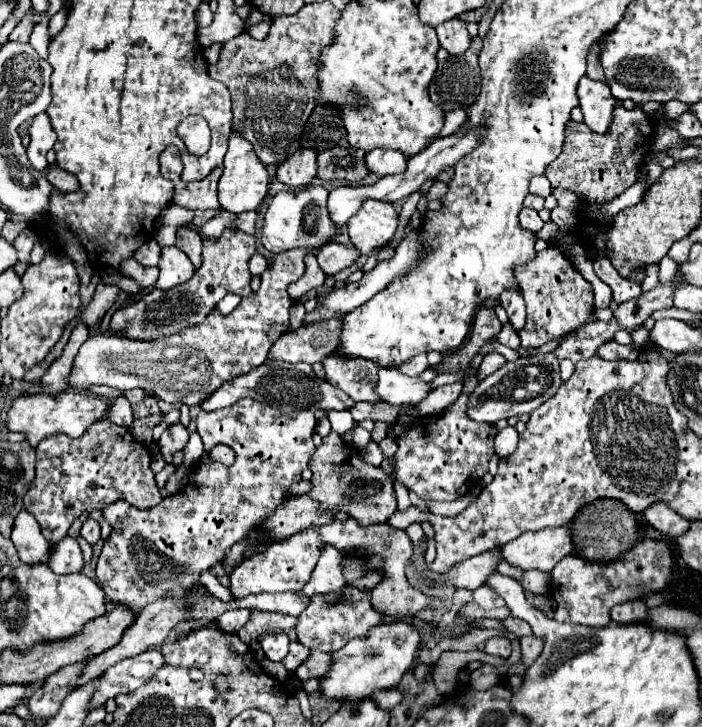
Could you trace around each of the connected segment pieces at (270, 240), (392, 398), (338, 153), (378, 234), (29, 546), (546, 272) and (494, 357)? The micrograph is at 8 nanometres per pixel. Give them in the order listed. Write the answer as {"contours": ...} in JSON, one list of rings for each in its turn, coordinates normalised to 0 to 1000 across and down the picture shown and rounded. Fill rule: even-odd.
{"contours":[[[[440,254],[432,263],[397,263],[377,293],[373,314],[373,337],[389,348],[403,348],[423,340],[449,340],[449,334],[466,334],[480,320],[480,312],[466,296],[466,268],[463,257]],[[406,290],[406,304],[403,304]]],[[[540,505],[537,543],[560,557],[594,557],[614,541],[614,530],[603,527],[597,519],[580,519],[566,508]]],[[[474,202],[454,210],[452,224],[454,235],[452,243],[472,249],[472,246],[494,246],[494,249],[514,249],[526,241],[520,227],[517,205],[506,202]]],[[[523,274],[511,285],[511,290],[497,301],[494,318],[500,334],[514,348],[526,348],[537,340],[546,340],[563,323],[566,309],[568,298],[557,279]]],[[[36,700],[21,714],[16,744],[27,761],[27,769],[36,777],[70,774],[70,761],[75,750],[61,739],[56,719]]],[[[782,337],[782,343],[776,345],[768,345],[765,354],[751,362],[751,367],[736,367],[734,381],[739,384],[742,403],[751,417],[751,447],[745,450],[745,455],[739,455],[745,480],[759,480],[782,469],[802,466],[808,458],[836,444],[845,433],[842,389],[830,384],[830,378],[791,337]]],[[[698,484],[689,492],[682,505],[681,521],[682,527],[689,523],[695,516],[704,513],[711,505],[721,499],[721,494],[708,484]]]]}

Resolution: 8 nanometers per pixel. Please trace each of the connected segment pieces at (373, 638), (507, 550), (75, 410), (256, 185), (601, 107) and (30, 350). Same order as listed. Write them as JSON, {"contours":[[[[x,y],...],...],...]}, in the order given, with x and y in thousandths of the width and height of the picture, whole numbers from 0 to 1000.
{"contours":[[[[574,854],[528,862],[520,876],[506,876],[480,895],[472,895],[472,917],[454,934],[454,953],[466,964],[514,967],[534,948],[557,948],[568,939],[577,923],[588,917],[597,893],[597,868]]],[[[782,725],[762,733],[745,733],[734,744],[714,752],[722,774],[745,785],[788,785],[788,780],[819,758],[811,725]]],[[[84,541],[78,543],[41,543],[41,546],[27,546],[19,552],[13,571],[10,571],[10,587],[13,593],[27,593],[38,598],[38,607],[44,615],[51,615],[58,604],[64,604],[67,598],[78,598],[78,596],[93,596],[98,601],[115,601],[127,585],[132,585],[135,579],[147,579],[152,576],[152,565],[158,563],[158,552],[144,549],[144,546],[130,546],[121,541]]],[[[343,186],[326,188],[326,208],[321,213],[318,241],[312,246],[312,282],[315,287],[326,293],[346,293],[346,290],[363,290],[383,263],[383,241],[380,232],[363,219],[363,210],[358,208],[358,197],[346,191]]],[[[830,106],[825,114],[825,136],[833,169],[850,183],[865,183],[873,166],[873,150],[879,144],[868,117]]],[[[67,345],[56,365],[38,367],[30,389],[36,400],[33,409],[21,414],[7,439],[1,439],[1,491],[7,510],[16,513],[19,521],[33,521],[38,508],[58,499],[70,480],[84,469],[93,447],[115,428],[113,378],[101,354],[95,354],[90,345]]]]}

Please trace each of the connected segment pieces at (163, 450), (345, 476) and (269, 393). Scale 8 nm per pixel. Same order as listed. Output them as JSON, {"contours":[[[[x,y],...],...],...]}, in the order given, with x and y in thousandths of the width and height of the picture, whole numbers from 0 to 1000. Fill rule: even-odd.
{"contours":[[[[249,582],[244,585],[232,598],[229,604],[224,607],[224,615],[226,615],[226,623],[232,629],[235,637],[246,637],[246,623],[258,620],[269,607],[269,593],[258,585],[258,582]]],[[[474,593],[460,604],[457,615],[452,615],[449,623],[443,626],[440,645],[446,648],[443,675],[434,681],[420,681],[420,684],[415,681],[380,714],[375,714],[369,725],[360,728],[380,750],[406,744],[409,739],[432,728],[469,722],[480,703],[491,703],[503,708],[503,714],[514,722],[551,719],[551,714],[566,703],[557,653],[551,653],[543,642],[531,642],[520,637],[514,623],[506,615],[491,612],[486,601]]],[[[397,499],[395,505],[380,505],[372,502],[363,510],[355,510],[352,516],[340,516],[340,521],[332,521],[329,527],[318,527],[318,532],[312,532],[312,538],[306,538],[306,543],[301,543],[301,549],[295,549],[295,554],[286,557],[289,565],[309,565],[315,560],[332,557],[346,546],[358,546],[358,549],[369,549],[372,554],[380,554],[397,565],[432,565],[440,557],[452,557],[460,565],[494,565],[506,557],[506,552],[489,541],[486,535],[480,535],[477,530],[457,524],[446,505],[437,499],[423,499],[423,502],[412,502],[412,499]]]]}

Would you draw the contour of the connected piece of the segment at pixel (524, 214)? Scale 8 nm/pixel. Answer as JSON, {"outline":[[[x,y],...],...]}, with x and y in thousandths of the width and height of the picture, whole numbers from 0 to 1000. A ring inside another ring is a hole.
{"outline":[[[745,287],[745,290],[742,290],[742,296],[739,296],[739,301],[742,301],[742,312],[745,312],[745,315],[751,315],[751,318],[765,320],[765,318],[771,318],[771,315],[774,315],[774,304],[771,304],[771,298],[765,296],[765,290]]]}

